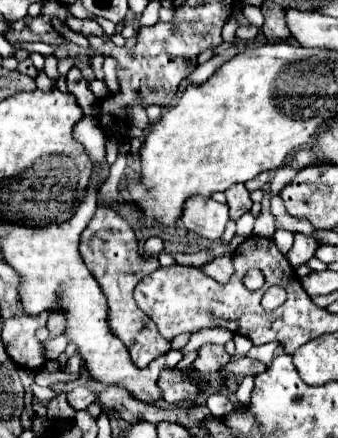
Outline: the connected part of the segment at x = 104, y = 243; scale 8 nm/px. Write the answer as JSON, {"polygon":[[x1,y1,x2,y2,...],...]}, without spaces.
{"polygon":[[98,208,94,218,82,232,80,256,108,298,110,332,128,346,128,354,130,354,130,360,134,362,134,366,146,368,154,358,166,354,170,350,170,342,166,342,160,336,156,324,138,308,138,304,134,302,134,296,132,296,134,286,142,280,142,276,148,276,154,270,158,270,160,264,158,264,156,256,152,256,152,258,140,256,138,240,134,236,134,230,130,228,130,224,124,218,120,218,116,212,112,212,108,208]]}

